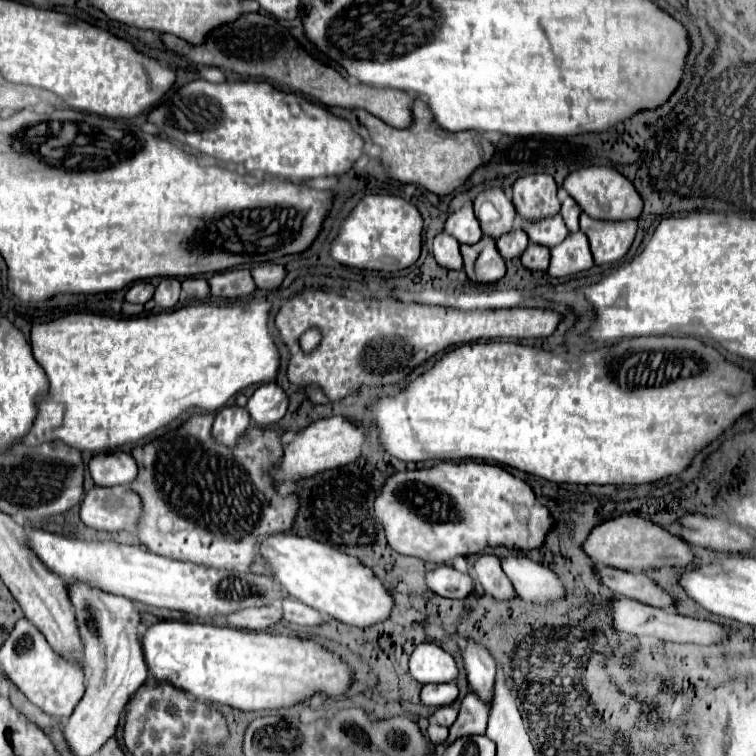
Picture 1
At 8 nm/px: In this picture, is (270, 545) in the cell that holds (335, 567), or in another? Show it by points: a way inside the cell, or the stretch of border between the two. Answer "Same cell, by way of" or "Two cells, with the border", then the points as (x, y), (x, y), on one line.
Same cell, by way of (308, 569), (292, 552)

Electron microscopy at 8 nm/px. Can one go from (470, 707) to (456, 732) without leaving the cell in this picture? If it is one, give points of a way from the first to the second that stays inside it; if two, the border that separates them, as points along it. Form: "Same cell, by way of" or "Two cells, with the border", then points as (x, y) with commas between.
Same cell, by way of (480, 723)

